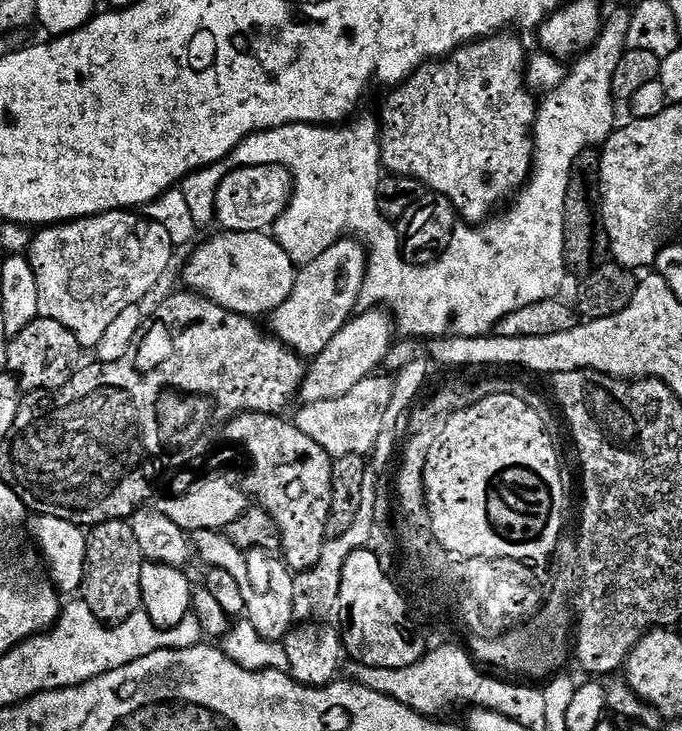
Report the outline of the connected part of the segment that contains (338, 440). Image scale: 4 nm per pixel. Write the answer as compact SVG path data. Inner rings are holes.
M372 374L369 378L362 379L340 397L303 405L297 416L294 416L296 427L316 444L321 444L333 458L371 451L380 434L389 399L387 391L379 391L385 386L386 380L378 375Z

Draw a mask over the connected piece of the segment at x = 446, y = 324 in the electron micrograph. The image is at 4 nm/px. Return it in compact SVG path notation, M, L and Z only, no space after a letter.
M616 14L605 23L602 32L595 47L585 51L575 61L577 64L573 68L571 65L563 82L553 92L547 93L545 100L548 101L539 105L534 129L534 175L530 183L521 188L515 197L517 200L512 212L505 216L497 215L479 226L458 226L454 230L451 245L446 252L448 280L427 276L418 265L407 264L402 251L401 233L399 236L392 225L395 223L380 213L382 161L377 117L357 115L347 126L283 124L263 134L248 136L241 142L238 156L244 159L241 161L245 165L275 162L283 164L292 174L292 197L288 200L288 207L276 220L274 239L282 246L282 250L286 250L293 264L303 266L318 258L318 254L330 250L334 242L359 234L366 241L368 253L368 276L364 279L359 307L367 310L383 306L390 310L395 327L399 331L401 328L404 331L401 333L412 338L482 336L491 333L497 322L506 318L506 314L514 314L514 310L522 310L522 306L530 306L534 302L559 297L560 287L564 284L564 276L566 277L564 211L572 170L576 167L578 154L589 145L603 145L618 124L618 97L612 93L612 79L618 70L618 62L625 54L628 31L624 28L624 20L620 14Z

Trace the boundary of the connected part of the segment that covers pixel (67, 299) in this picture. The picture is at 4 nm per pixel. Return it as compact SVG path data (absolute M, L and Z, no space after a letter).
M121 210L119 212L99 212L97 216L81 216L79 219L70 220L61 224L53 224L44 226L39 229L40 232L30 240L30 261L33 266L33 272L37 276L38 286L38 310L39 315L46 320L57 320L62 322L62 326L66 326L76 336L76 343L81 349L95 350L99 343L102 342L102 336L106 332L106 328L110 326L110 322L114 321L116 315L120 314L126 306L131 304L139 305L144 295L155 286L160 280L160 275L167 270L172 264L172 251L174 245L172 236L166 230L166 226L162 226L156 220L149 220L143 215L137 214L132 210Z

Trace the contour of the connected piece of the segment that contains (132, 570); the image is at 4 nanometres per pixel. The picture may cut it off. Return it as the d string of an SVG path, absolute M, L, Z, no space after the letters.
M127 519L107 520L95 525L87 538L82 598L92 607L98 620L119 622L130 619L142 608L142 568L146 561L131 523Z

